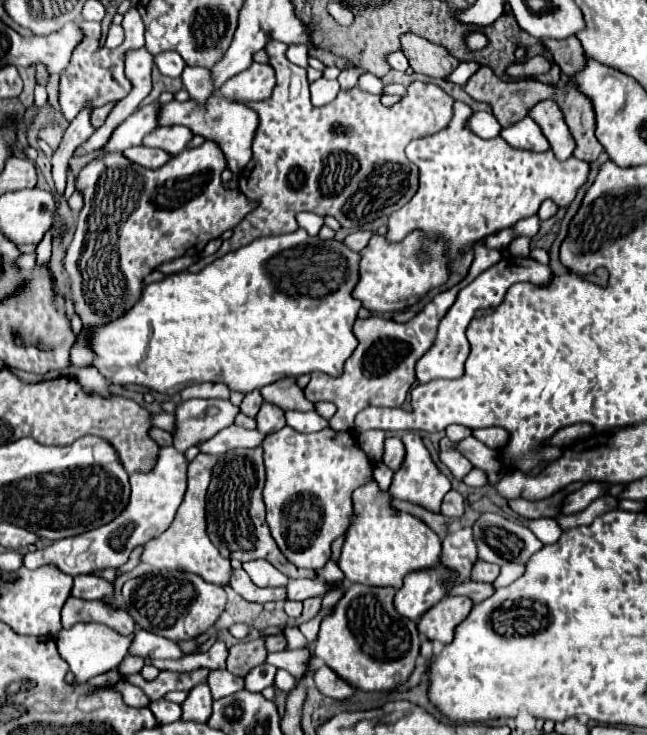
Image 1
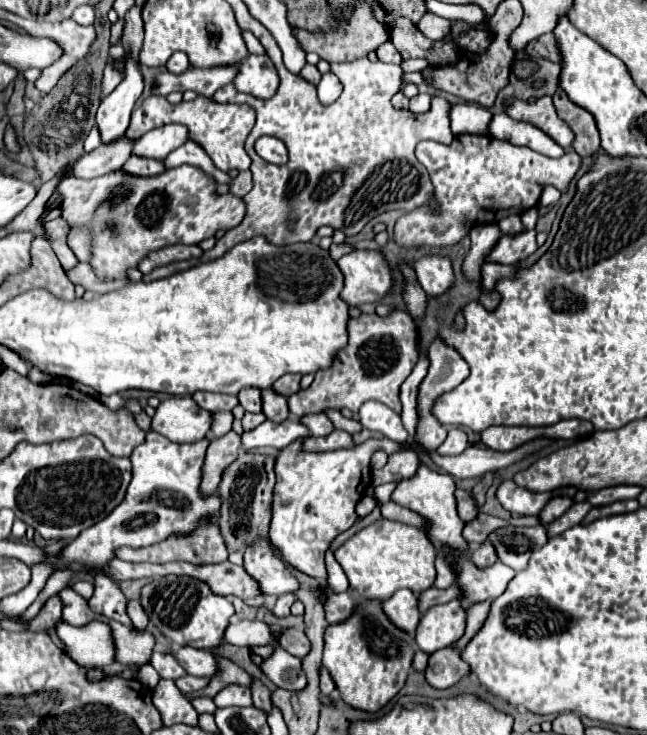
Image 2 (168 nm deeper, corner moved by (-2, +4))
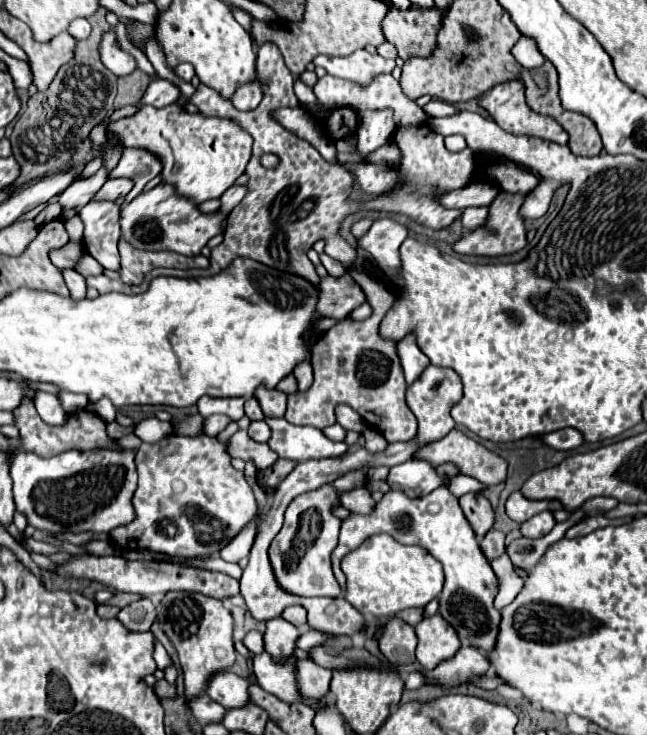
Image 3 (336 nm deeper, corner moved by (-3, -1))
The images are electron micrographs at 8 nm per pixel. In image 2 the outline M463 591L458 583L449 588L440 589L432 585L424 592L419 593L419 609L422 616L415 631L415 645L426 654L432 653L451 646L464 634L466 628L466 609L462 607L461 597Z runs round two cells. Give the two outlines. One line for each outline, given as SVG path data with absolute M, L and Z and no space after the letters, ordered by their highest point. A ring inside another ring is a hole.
M458 583L452 584L449 588L440 589L432 585L424 592L419 593L420 613L427 612L428 608L450 602L452 599L461 599L463 591Z
M452 599L445 604L432 606L422 613L415 631L415 645L426 654L451 646L464 634L466 609L461 599Z

